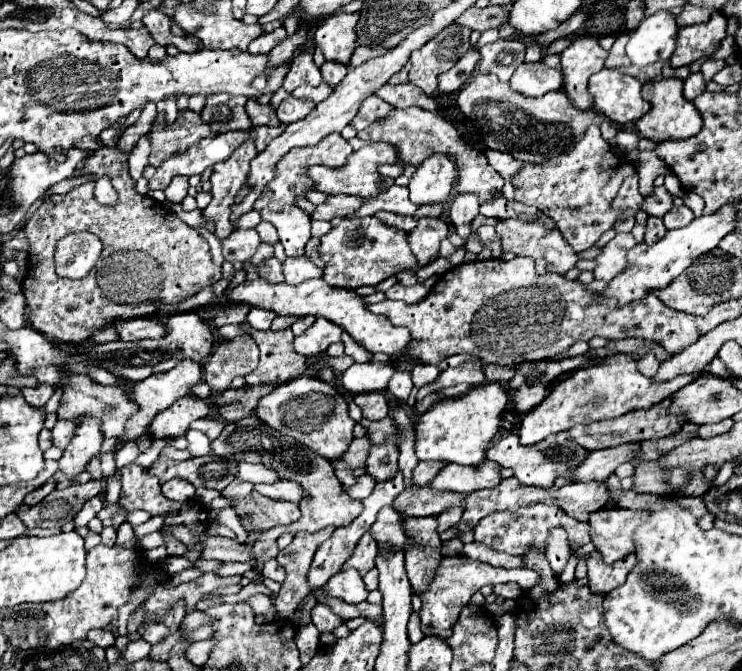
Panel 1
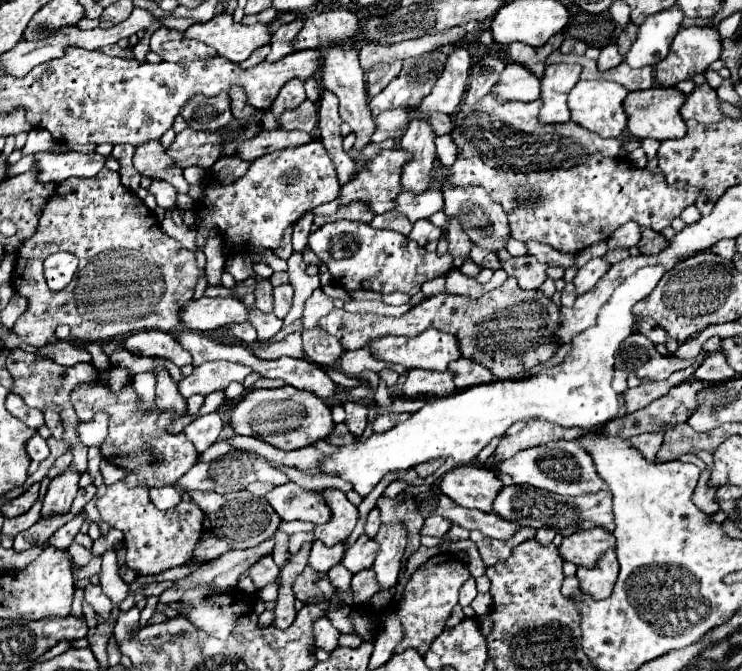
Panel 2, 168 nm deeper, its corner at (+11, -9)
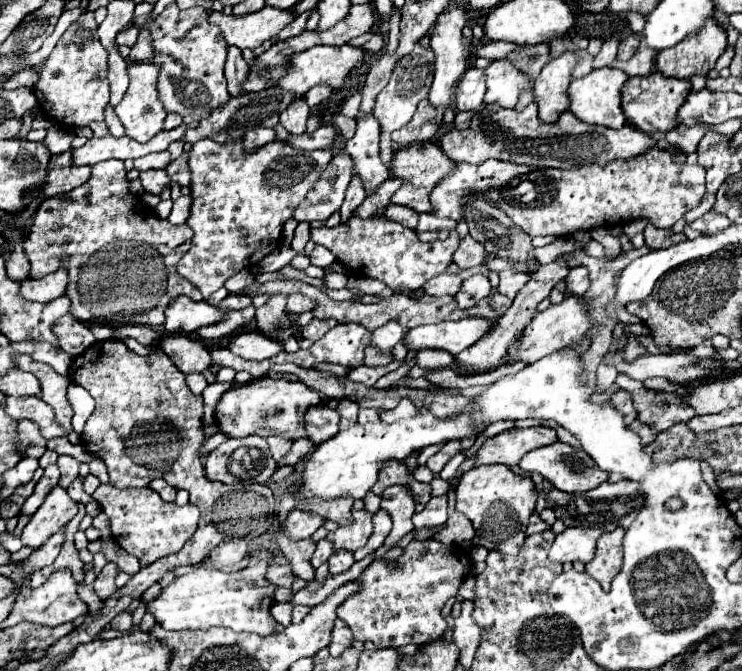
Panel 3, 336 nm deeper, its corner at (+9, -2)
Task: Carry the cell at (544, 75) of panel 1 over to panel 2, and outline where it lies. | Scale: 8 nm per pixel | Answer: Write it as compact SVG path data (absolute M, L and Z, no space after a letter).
M508 63L492 91L502 101L536 101L540 99L540 77L518 63Z

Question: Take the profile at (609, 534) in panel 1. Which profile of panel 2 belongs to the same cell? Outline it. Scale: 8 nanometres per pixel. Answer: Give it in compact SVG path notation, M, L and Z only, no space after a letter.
M594 527L594 529L584 529L570 537L564 537L560 545L560 557L576 565L594 567L596 561L608 549L614 549L614 535L604 527Z

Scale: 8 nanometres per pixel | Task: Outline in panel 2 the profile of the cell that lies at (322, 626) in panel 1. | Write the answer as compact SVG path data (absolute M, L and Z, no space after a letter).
M320 617L314 623L314 641L316 641L316 647L326 649L326 651L334 651L338 647L338 637L340 637L340 631L326 617Z

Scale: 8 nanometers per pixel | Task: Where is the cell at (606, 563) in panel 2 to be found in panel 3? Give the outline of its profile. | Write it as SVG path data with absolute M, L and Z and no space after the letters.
M624 528L604 532L598 538L598 548L594 560L586 564L586 572L602 584L602 588L608 592L614 576L622 568L622 538L624 538Z

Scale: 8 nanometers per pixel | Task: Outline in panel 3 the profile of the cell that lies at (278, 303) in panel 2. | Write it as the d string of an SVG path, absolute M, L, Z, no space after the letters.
M290 294L288 296L288 312L290 314L302 314L302 312L312 312L316 308L316 302L302 296L302 294Z

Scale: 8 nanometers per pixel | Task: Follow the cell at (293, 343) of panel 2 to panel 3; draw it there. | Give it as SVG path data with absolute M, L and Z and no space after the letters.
M246 332L236 336L228 344L228 350L244 360L266 360L270 356L276 356L282 350L282 346L260 332Z

